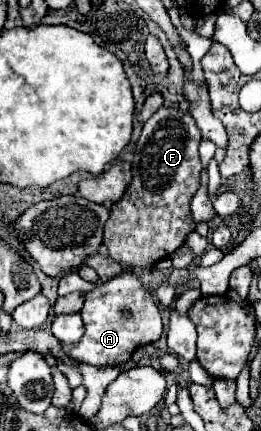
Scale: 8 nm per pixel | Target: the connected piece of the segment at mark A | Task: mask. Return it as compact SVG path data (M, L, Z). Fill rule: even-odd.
M129 272L87 292L83 310L79 314L85 324L85 334L77 344L63 344L63 352L75 362L85 362L97 368L119 366L127 362L137 346L159 340L163 332L161 312L153 292L147 292L145 286ZM121 308L127 308L133 314L133 318L123 318Z

